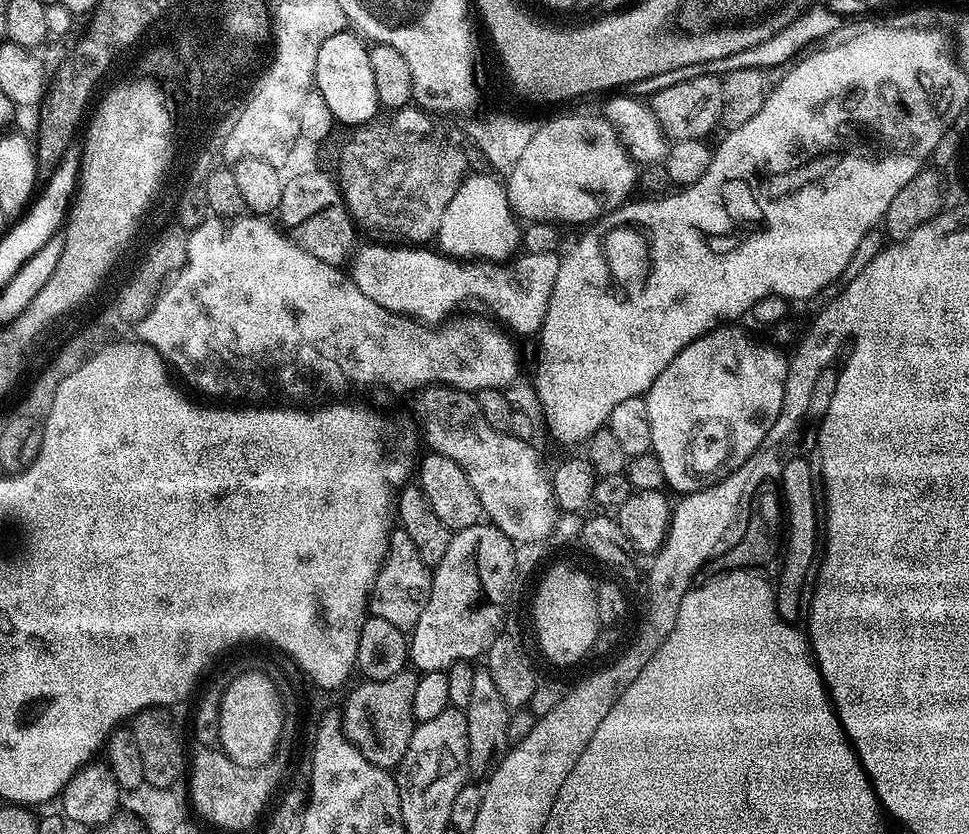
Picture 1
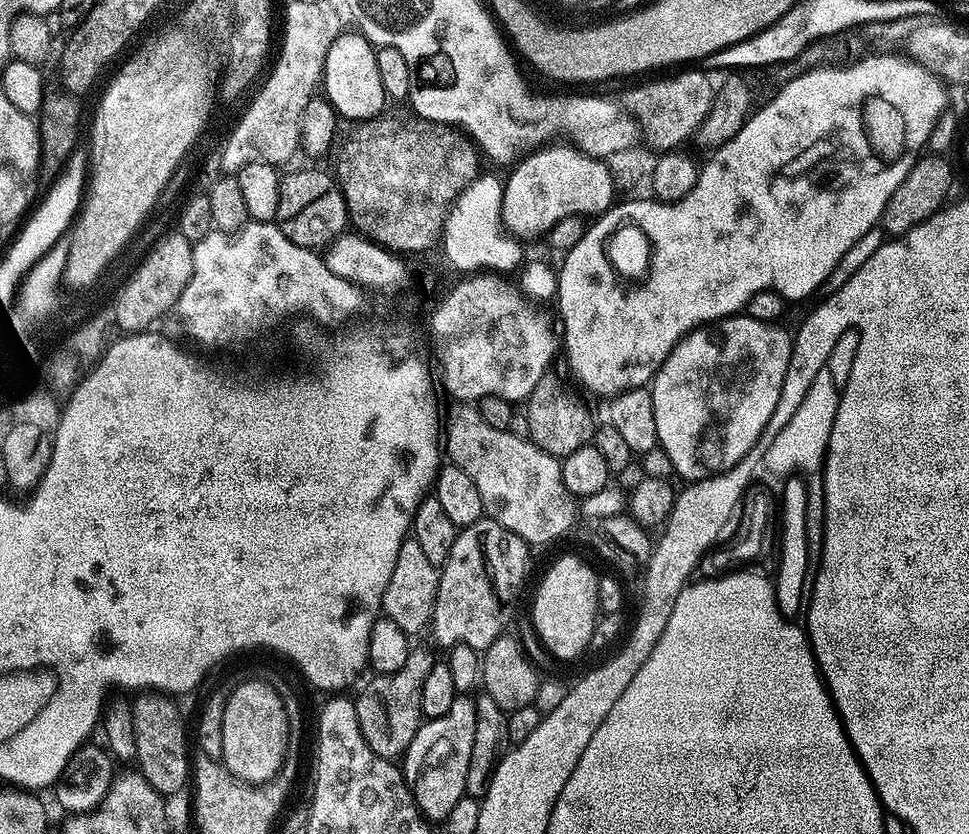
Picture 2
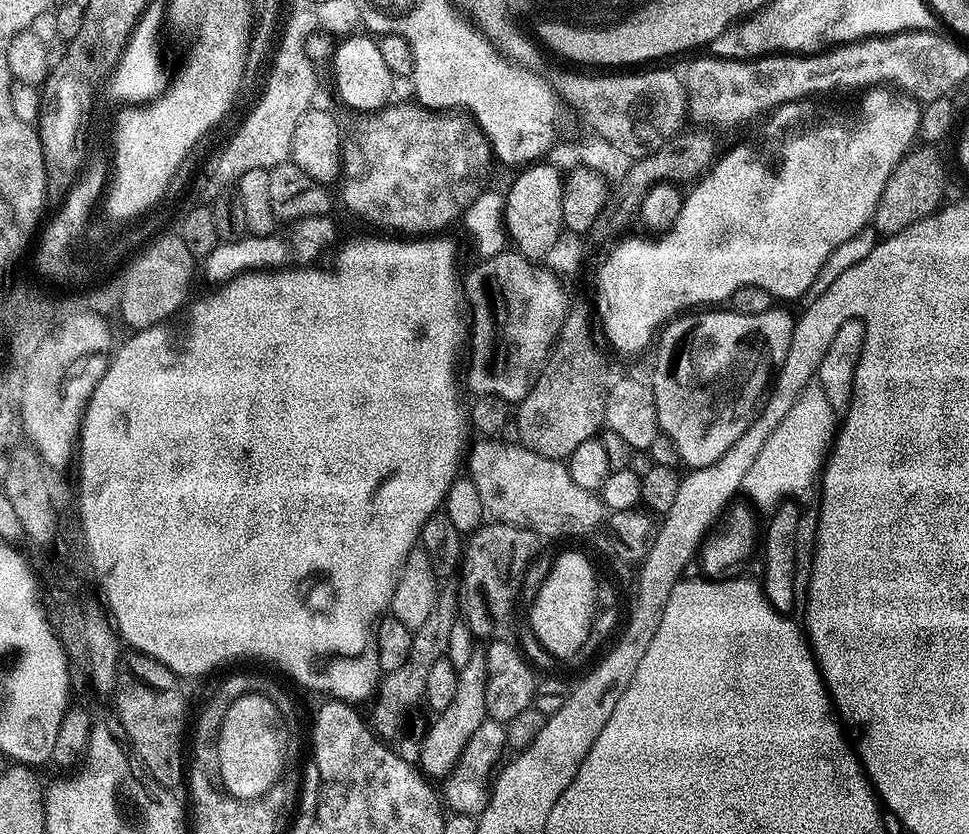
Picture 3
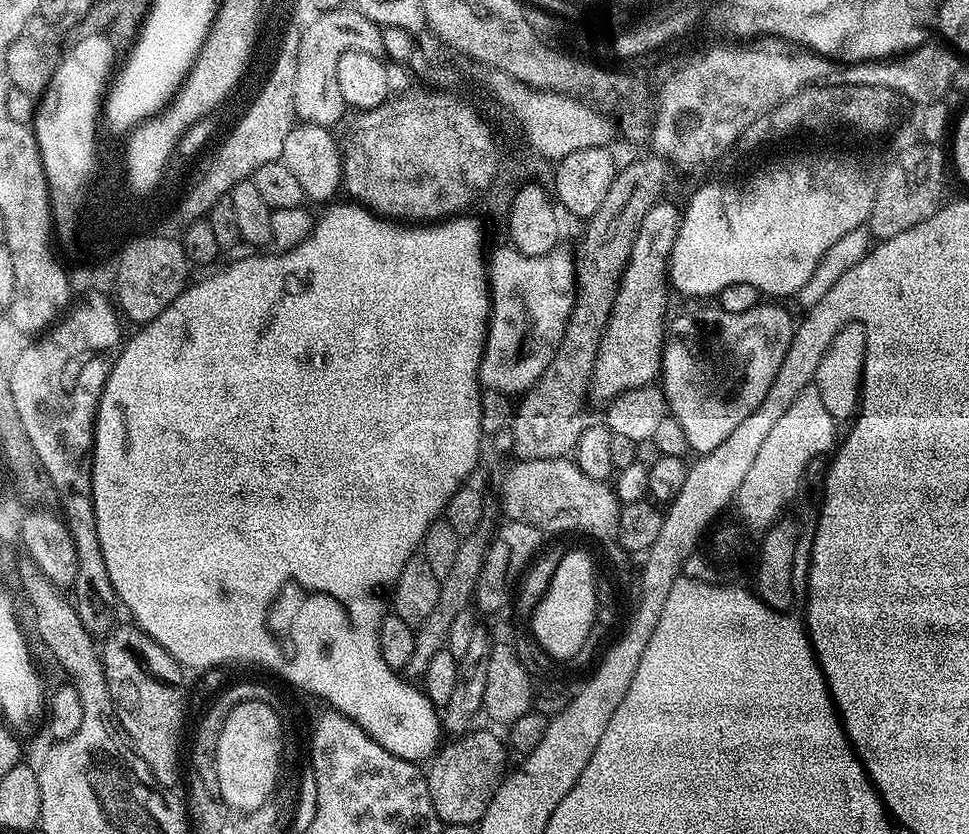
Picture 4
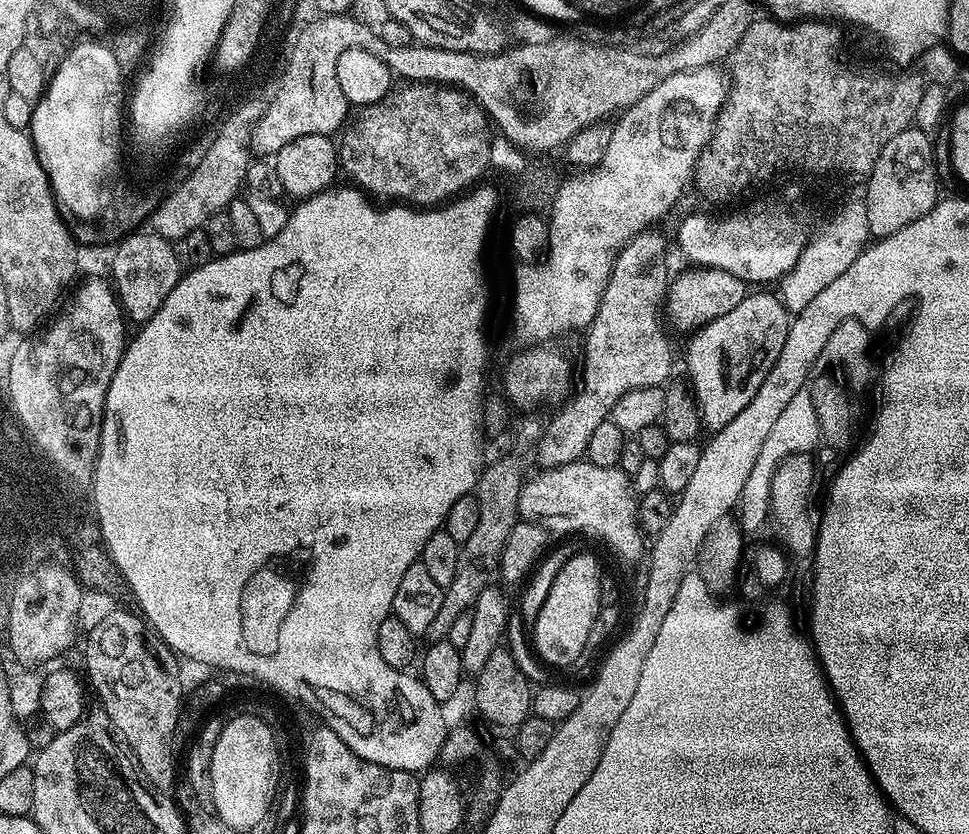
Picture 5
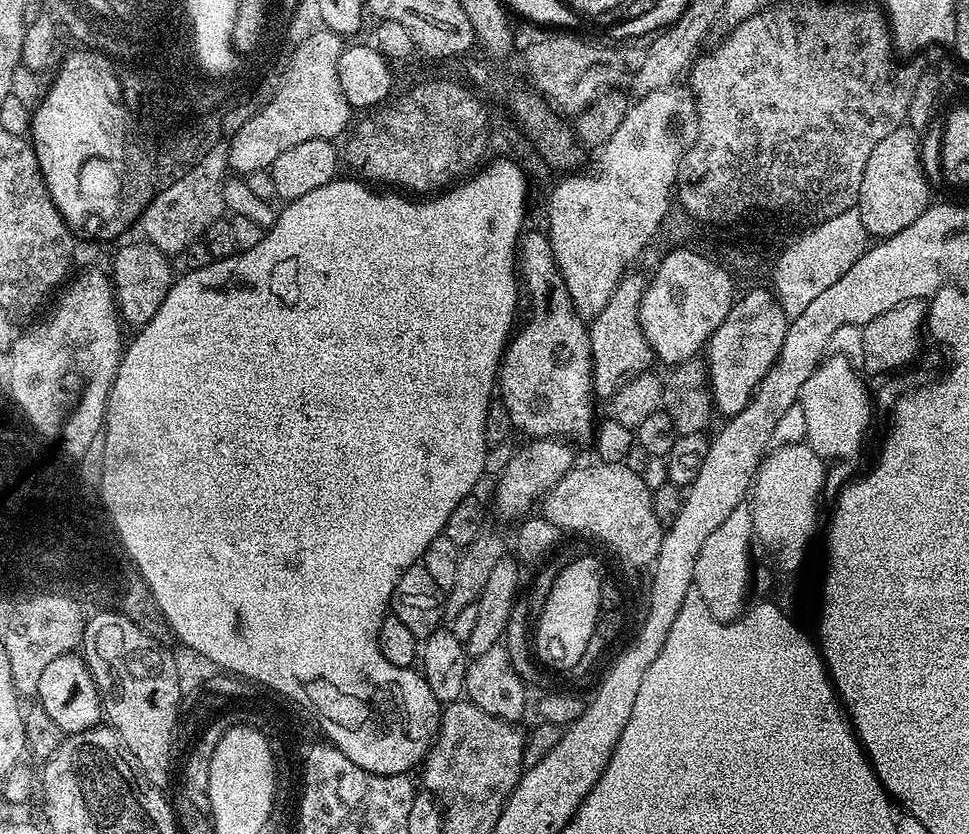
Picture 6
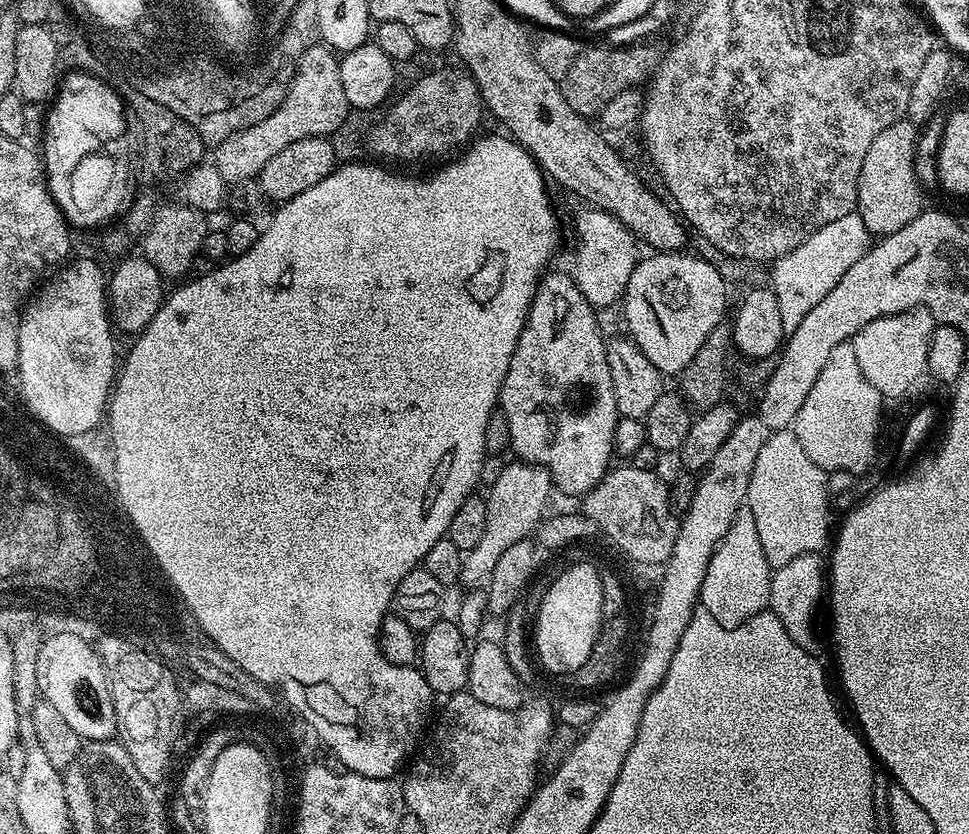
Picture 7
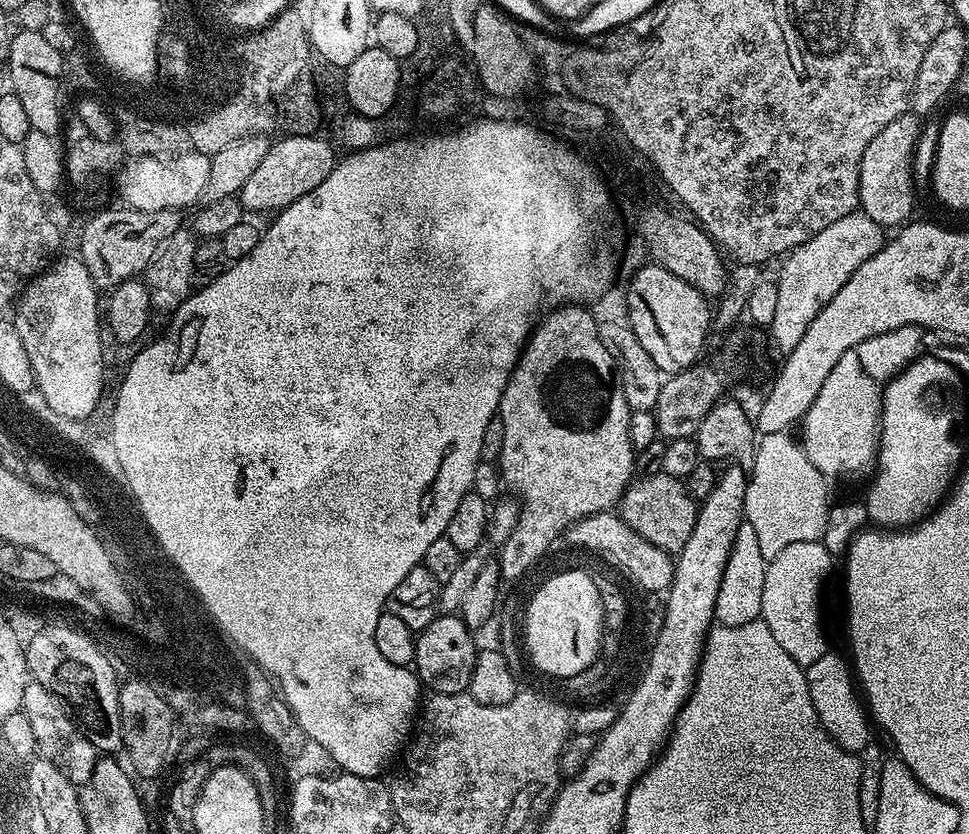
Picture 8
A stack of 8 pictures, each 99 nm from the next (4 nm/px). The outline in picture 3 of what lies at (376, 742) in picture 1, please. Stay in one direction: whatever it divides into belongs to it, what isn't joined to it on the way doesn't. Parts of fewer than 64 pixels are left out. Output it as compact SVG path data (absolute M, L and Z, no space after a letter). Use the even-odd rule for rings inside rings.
M441 591L434 610L430 610L430 615L426 617L426 622L422 622L422 626L418 626L412 633L410 655L407 656L406 662L402 662L398 670L387 673L379 681L374 699L371 701L371 704L373 703L372 716L370 715L370 724L377 736L389 738L388 736L396 736L403 730L404 723L407 722L408 715L412 712L412 707L416 703L419 705L424 699L426 677L434 667L434 662L445 659L448 655L450 629L456 623L458 623L457 593Z

